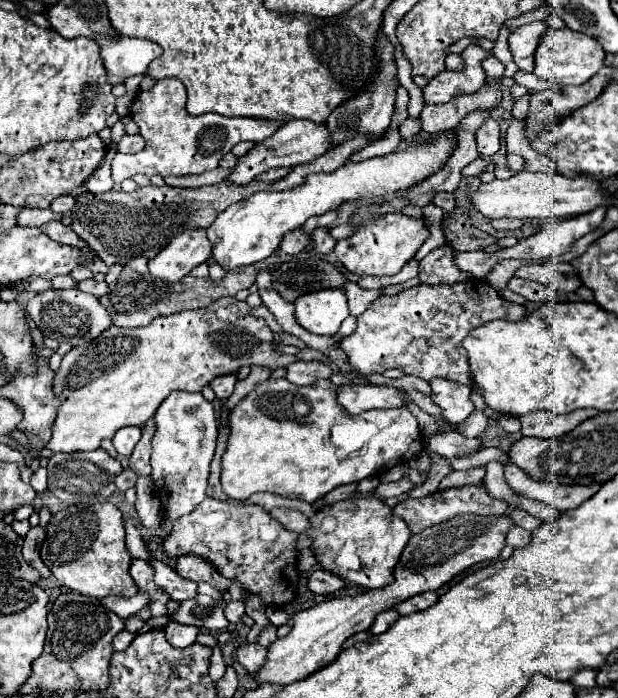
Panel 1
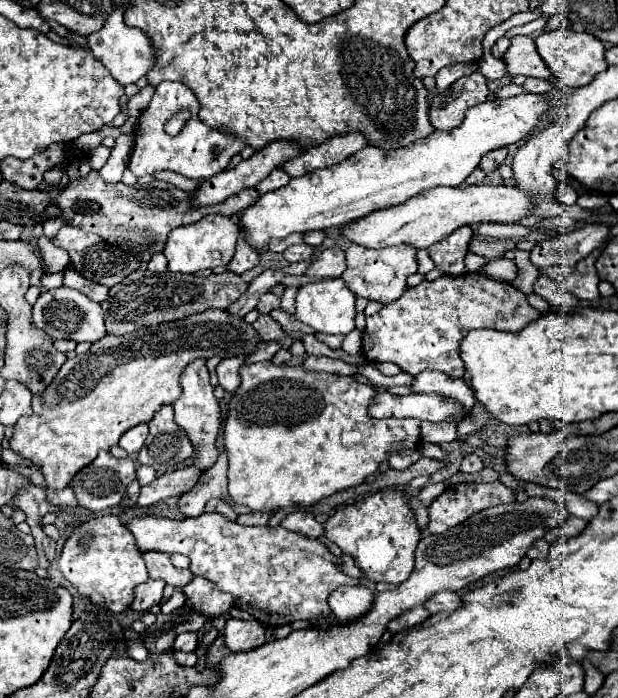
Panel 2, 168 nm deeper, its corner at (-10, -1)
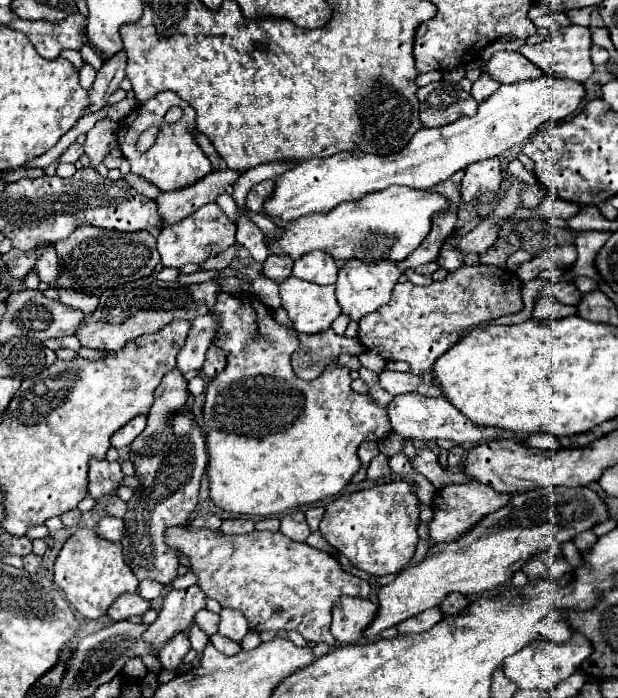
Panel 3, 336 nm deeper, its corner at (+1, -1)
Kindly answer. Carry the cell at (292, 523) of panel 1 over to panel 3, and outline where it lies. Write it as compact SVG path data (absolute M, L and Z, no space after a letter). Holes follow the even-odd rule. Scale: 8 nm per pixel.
M290 511L280 517L280 531L292 541L306 541L310 535L310 527L302 511Z

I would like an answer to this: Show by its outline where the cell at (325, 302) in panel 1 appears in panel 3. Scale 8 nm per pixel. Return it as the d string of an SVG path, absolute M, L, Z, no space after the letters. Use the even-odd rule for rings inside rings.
M288 277L280 283L280 299L298 333L326 331L340 315L334 285L316 285L312 281Z

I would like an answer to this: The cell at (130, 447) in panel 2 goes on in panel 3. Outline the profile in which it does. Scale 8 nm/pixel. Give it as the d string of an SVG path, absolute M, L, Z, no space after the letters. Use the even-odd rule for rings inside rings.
M138 415L134 419L130 419L124 427L120 427L114 435L112 435L112 447L126 447L130 445L146 427L146 417L144 415Z

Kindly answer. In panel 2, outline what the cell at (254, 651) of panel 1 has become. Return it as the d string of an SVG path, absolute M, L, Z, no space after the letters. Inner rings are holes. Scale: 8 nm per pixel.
M229 619L225 625L225 643L233 653L247 653L265 643L265 625L259 621Z

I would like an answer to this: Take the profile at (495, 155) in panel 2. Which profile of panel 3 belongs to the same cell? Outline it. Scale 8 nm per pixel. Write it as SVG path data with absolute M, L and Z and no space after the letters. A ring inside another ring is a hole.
M492 157L484 163L472 163L466 167L466 175L460 187L460 199L464 205L486 205L492 203L502 183L500 159Z

